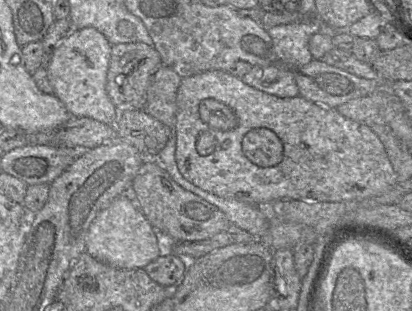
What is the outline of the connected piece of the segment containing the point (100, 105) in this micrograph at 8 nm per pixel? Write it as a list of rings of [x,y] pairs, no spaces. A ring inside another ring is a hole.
[[[96,28],[76,30],[66,37],[48,57],[46,69],[54,95],[65,105],[71,116],[89,117],[115,126],[119,111],[106,91],[107,73],[112,45]]]

